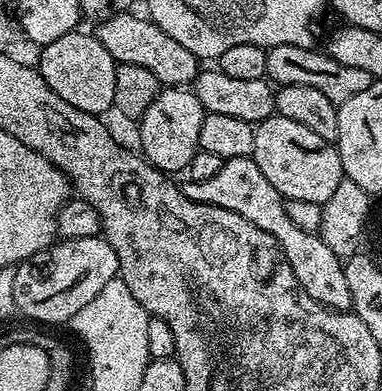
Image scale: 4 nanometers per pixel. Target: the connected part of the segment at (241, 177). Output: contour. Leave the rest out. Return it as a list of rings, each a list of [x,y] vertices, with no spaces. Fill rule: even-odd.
[[[235,157],[222,162],[219,173],[207,181],[186,182],[183,190],[191,201],[199,201],[203,205],[219,205],[219,209],[231,209],[231,213],[239,213],[239,217],[247,217],[251,225],[259,225],[279,245],[285,254],[285,260],[291,265],[301,288],[315,301],[332,311],[349,311],[352,308],[351,293],[349,292],[349,276],[346,264],[321,240],[320,234],[304,231],[287,217],[285,199],[263,177],[259,165],[254,159]]]

